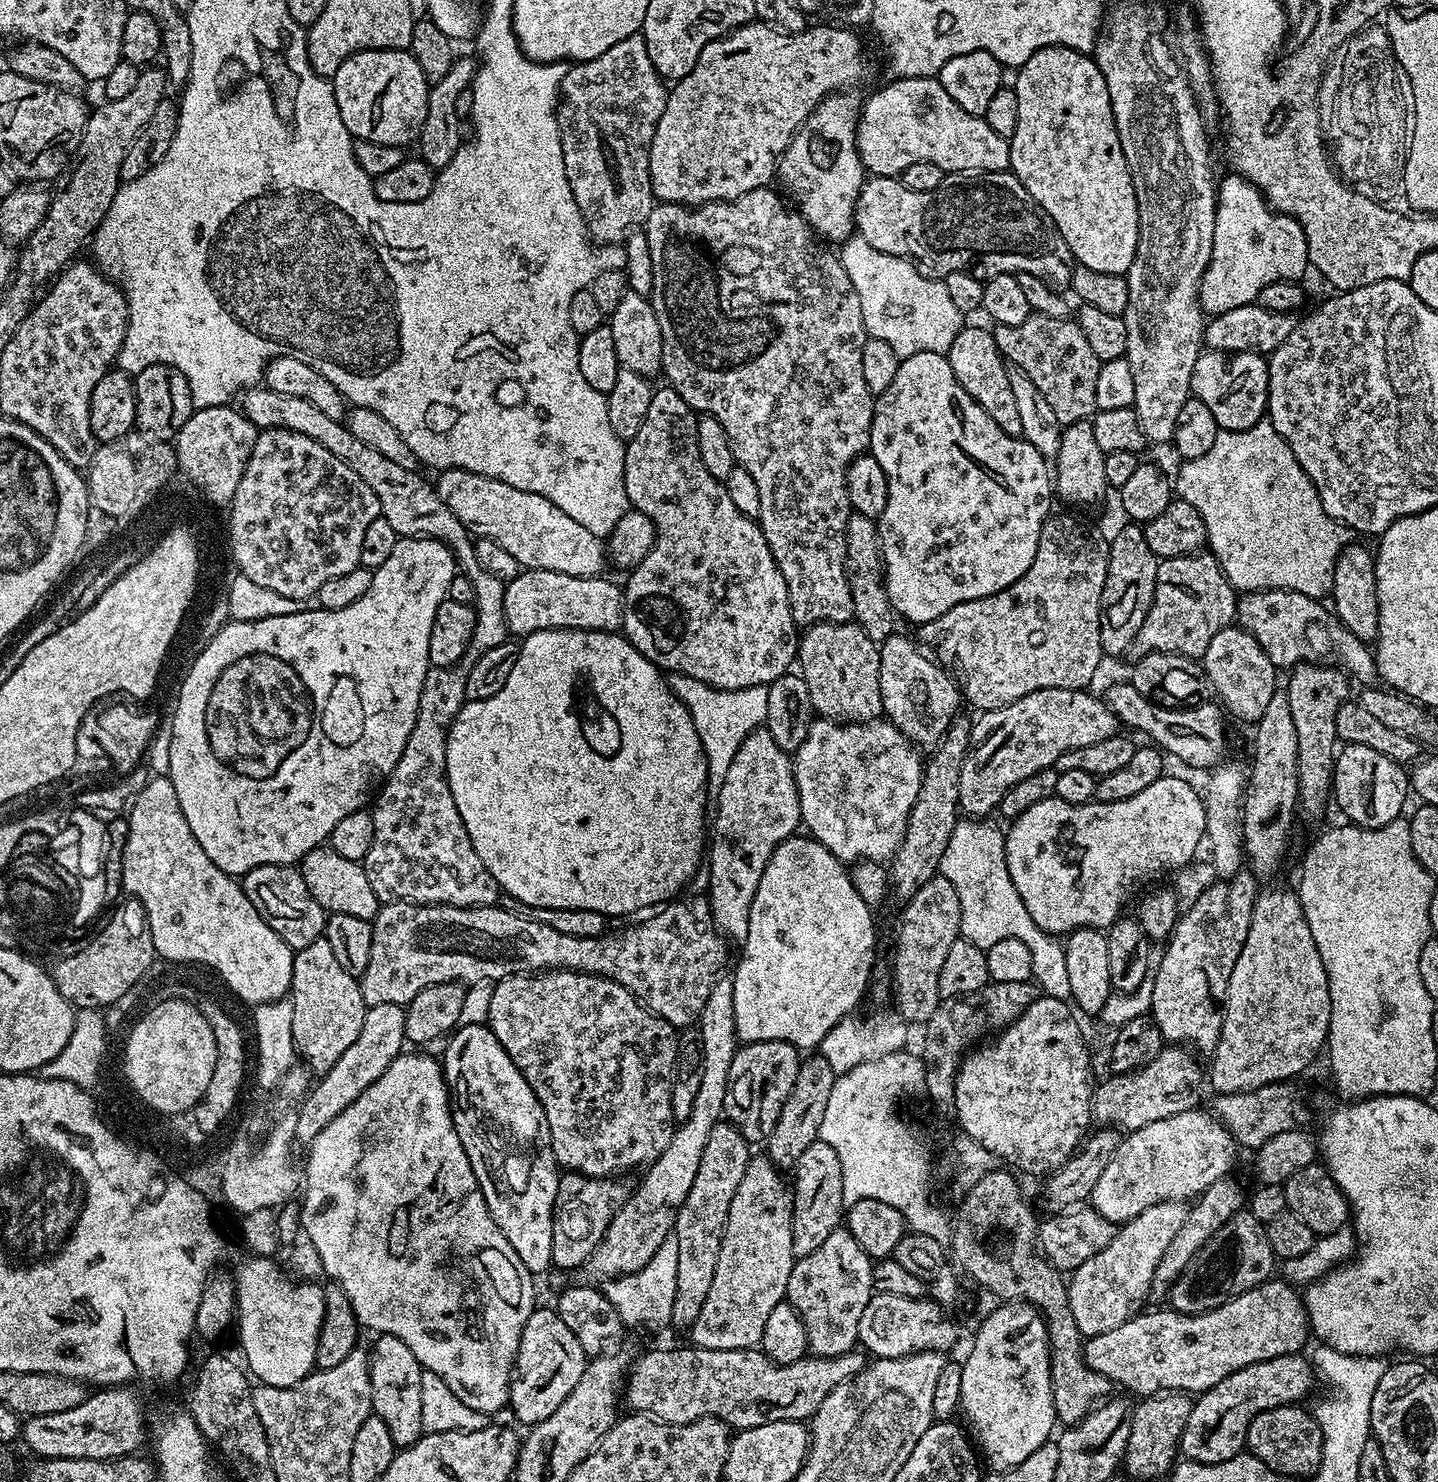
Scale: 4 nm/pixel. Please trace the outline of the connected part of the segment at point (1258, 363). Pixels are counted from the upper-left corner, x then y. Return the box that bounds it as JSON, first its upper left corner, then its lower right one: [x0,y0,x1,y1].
[1191,351,1268,432]

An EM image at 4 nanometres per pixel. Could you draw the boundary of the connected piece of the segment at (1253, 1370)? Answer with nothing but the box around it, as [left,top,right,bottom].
[1179,1355,1313,1464]

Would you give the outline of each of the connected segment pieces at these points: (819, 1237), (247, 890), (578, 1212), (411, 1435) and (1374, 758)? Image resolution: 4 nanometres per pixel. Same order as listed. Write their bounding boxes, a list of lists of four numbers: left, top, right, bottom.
[[792,1139,846,1258],[242,864,326,950],[552,1171,630,1269],[368,1335,424,1449],[1331,744,1410,828]]

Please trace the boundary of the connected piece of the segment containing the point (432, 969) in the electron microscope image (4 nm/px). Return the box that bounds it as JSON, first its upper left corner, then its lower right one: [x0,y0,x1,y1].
[358,895,728,1030]

